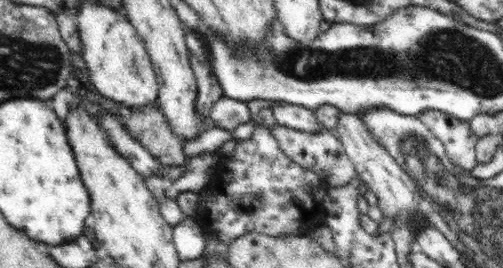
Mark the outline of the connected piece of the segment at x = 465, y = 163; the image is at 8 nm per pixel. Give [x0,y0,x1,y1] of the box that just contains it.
[417,111,478,171]

